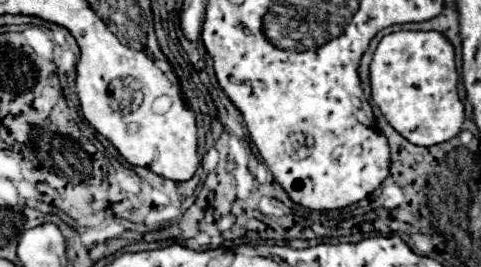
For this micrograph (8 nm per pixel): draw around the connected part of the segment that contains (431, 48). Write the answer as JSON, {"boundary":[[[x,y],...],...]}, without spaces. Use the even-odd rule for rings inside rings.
{"boundary":[[[392,32],[384,36],[372,56],[372,100],[390,126],[418,146],[434,146],[454,138],[464,124],[464,104],[458,96],[458,72],[450,40],[432,32]]]}

